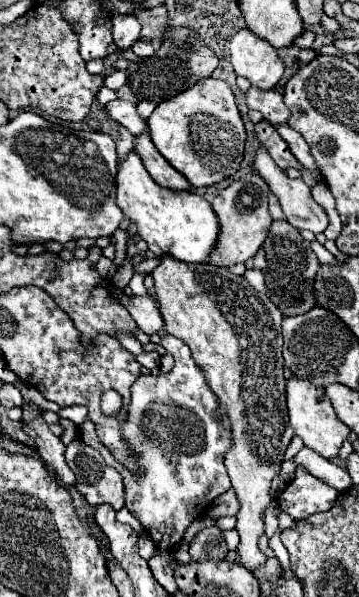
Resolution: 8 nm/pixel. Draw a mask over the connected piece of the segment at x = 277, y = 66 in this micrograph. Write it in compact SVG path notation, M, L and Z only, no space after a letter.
M247 27L233 35L229 57L235 73L259 89L273 89L285 71L277 51Z

